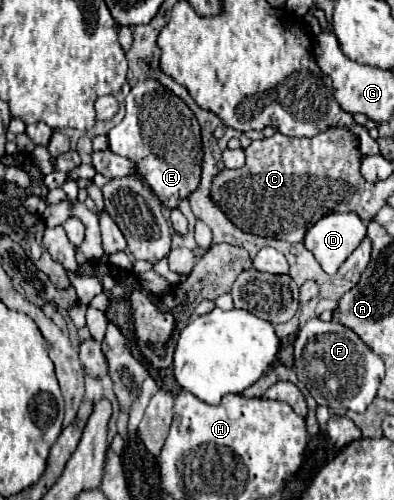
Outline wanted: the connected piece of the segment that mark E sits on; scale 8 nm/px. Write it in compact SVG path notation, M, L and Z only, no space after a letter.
M156 80L136 84L126 96L126 116L108 132L108 146L114 154L132 160L136 174L152 188L162 206L174 210L200 186L202 136L192 110L176 94Z

